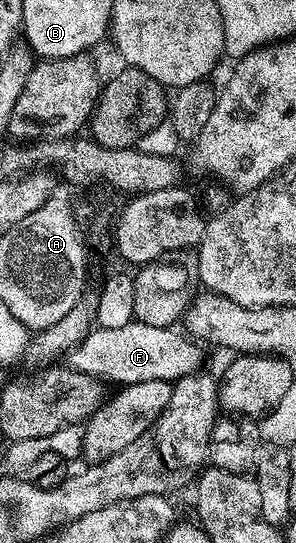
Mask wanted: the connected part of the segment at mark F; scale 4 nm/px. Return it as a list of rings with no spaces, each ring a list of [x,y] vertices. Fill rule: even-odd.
[[[136,321],[120,326],[119,329],[97,327],[90,330],[89,335],[81,343],[69,348],[67,363],[79,373],[90,375],[93,379],[117,383],[113,385],[155,379],[176,381],[198,370],[198,344],[192,338],[182,335],[173,327],[143,325]]]

